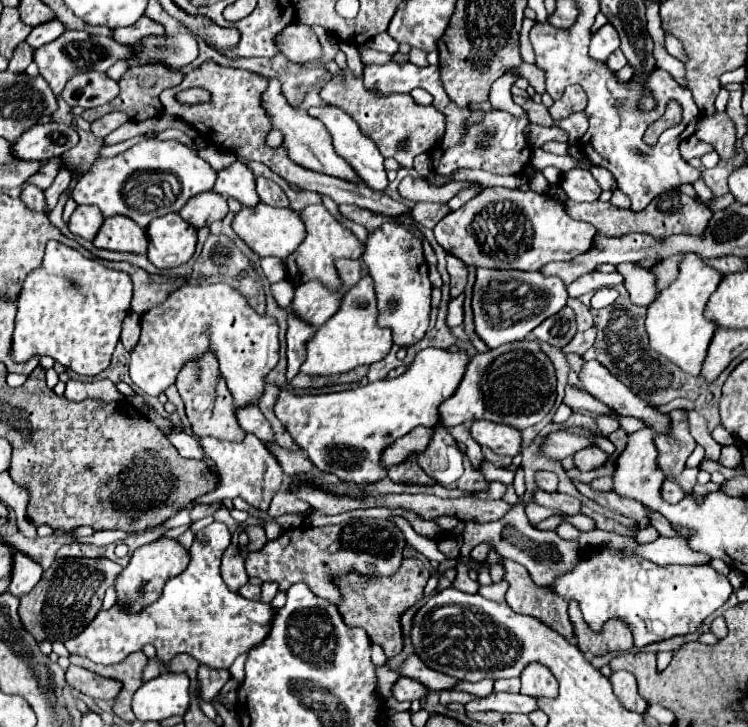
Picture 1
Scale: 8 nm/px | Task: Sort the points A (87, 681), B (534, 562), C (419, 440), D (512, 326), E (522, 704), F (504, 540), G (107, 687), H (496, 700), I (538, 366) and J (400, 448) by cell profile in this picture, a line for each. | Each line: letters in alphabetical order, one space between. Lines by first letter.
A G
B F
C J
D
E H
I

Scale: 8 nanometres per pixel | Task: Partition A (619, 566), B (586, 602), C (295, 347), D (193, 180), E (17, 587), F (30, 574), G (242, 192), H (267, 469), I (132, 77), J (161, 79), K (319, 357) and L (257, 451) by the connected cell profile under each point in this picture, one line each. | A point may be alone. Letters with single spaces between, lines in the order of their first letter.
A B
C
D
E F
G
H L
I J
K

